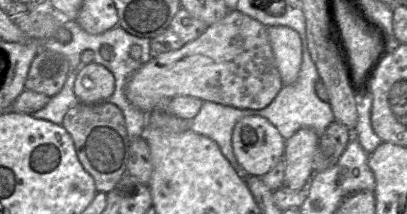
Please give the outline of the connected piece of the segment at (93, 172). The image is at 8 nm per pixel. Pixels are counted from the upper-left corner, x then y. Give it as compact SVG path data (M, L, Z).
M109 101L78 103L64 116L63 128L73 139L78 159L94 179L97 193L109 193L127 174L130 140L123 112Z

